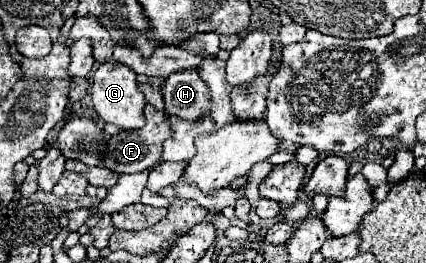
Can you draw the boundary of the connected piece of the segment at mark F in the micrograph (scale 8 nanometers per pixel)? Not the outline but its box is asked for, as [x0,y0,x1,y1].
[103,104,171,174]

